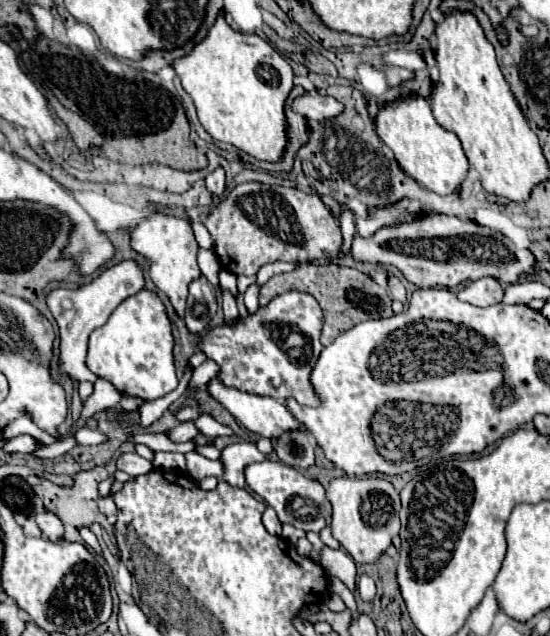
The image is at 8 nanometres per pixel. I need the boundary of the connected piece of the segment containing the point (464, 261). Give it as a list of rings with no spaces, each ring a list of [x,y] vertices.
[[[415,215],[411,221],[399,221],[377,229],[371,237],[353,235],[349,257],[357,263],[383,263],[397,267],[407,281],[417,287],[457,287],[459,283],[493,277],[501,283],[513,283],[525,271],[533,269],[533,253],[517,247],[503,233],[463,221],[451,215]]]

